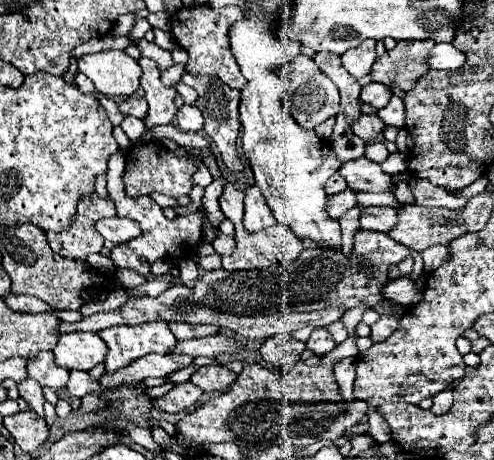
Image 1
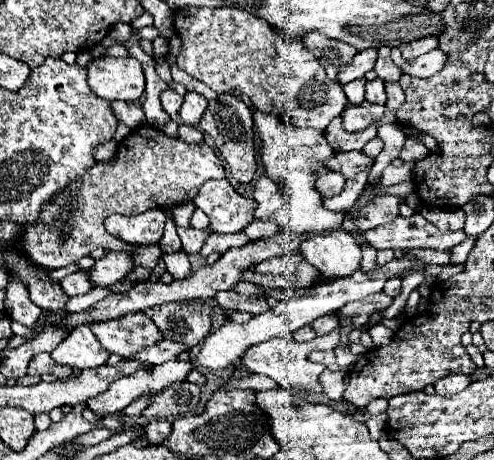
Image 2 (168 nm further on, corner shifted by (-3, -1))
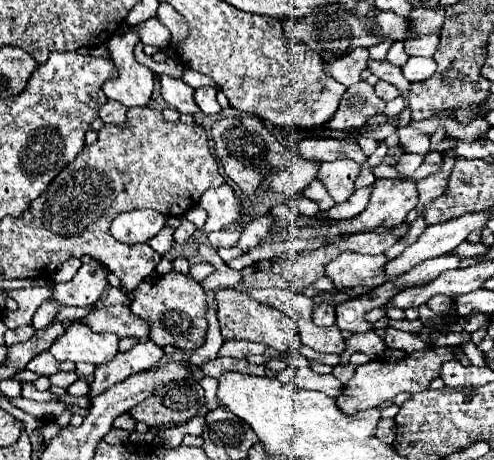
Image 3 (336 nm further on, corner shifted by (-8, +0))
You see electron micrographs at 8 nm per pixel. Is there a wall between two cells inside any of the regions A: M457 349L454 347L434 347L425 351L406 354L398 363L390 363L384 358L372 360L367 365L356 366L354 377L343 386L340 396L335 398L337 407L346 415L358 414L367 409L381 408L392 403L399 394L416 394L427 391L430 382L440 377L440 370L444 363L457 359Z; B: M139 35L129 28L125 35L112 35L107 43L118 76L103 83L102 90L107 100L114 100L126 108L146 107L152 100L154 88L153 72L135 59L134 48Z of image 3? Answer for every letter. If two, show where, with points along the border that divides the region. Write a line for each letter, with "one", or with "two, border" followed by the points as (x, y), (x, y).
A: one
B: one

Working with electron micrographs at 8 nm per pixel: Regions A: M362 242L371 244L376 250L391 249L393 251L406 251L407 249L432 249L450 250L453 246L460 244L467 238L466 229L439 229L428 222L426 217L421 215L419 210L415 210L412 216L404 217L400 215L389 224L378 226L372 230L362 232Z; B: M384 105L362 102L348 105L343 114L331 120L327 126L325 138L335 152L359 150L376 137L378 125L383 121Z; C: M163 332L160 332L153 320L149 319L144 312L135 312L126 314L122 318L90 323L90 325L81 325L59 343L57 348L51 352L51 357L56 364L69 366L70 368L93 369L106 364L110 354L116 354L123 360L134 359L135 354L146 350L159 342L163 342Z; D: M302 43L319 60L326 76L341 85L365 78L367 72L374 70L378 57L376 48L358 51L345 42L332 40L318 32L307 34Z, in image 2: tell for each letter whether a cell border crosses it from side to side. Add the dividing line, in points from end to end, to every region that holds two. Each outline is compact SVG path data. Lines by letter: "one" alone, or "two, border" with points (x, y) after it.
A: one
B: two, border (340, 114), (342, 126), (347, 131), (358, 131), (372, 123), (376, 122), (378, 124)
C: two, border (89, 326), (90, 331), (109, 354)
D: two, border (357, 50), (354, 56), (338, 71), (336, 80)

